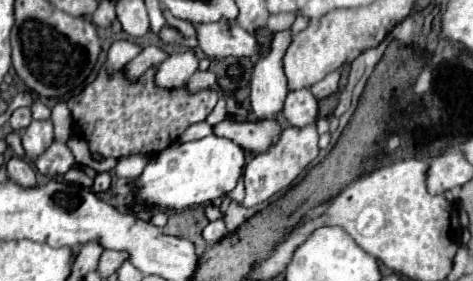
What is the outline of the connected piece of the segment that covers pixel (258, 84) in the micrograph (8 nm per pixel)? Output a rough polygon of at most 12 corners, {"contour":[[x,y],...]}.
{"contour":[[290,30],[274,34],[250,82],[258,120],[282,112],[288,88],[282,56]]}

